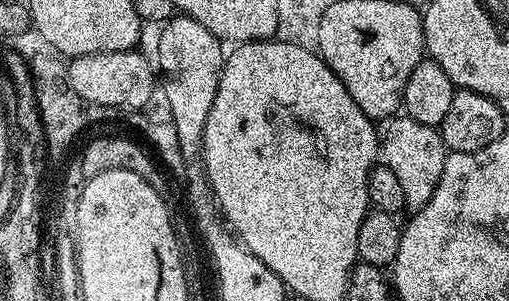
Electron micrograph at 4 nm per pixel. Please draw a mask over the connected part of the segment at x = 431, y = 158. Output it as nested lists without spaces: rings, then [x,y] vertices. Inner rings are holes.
[[[405,114],[391,119],[385,128],[380,136],[381,163],[388,170],[392,170],[392,174],[396,174],[404,190],[406,208],[420,209],[432,198],[440,182],[440,174],[444,174],[448,149],[442,140],[441,131],[432,126],[424,126],[424,122],[416,122],[411,116]]]

